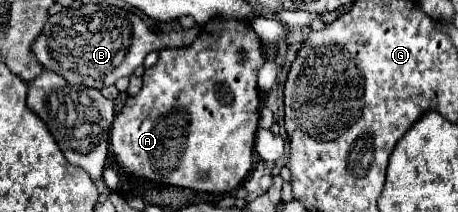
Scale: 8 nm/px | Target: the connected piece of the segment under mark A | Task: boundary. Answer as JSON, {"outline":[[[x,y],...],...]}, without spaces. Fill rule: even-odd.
{"outline":[[[213,18],[209,22],[205,22],[201,34],[197,36],[197,40],[189,46],[189,48],[163,48],[159,50],[159,60],[153,68],[145,70],[143,74],[143,88],[137,96],[127,98],[123,110],[115,116],[115,122],[111,126],[111,138],[109,144],[115,152],[117,162],[121,164],[125,176],[137,176],[137,178],[145,178],[145,180],[153,180],[153,182],[161,182],[161,184],[171,184],[171,186],[181,186],[181,188],[191,188],[197,192],[231,192],[235,190],[245,176],[249,174],[251,166],[253,166],[253,146],[255,146],[255,134],[259,128],[259,90],[257,90],[257,72],[259,68],[265,64],[263,58],[263,46],[261,46],[261,38],[255,34],[253,26],[249,22],[241,22],[237,18]],[[239,48],[253,48],[253,52],[247,54],[247,58],[243,60],[239,56]]]}

